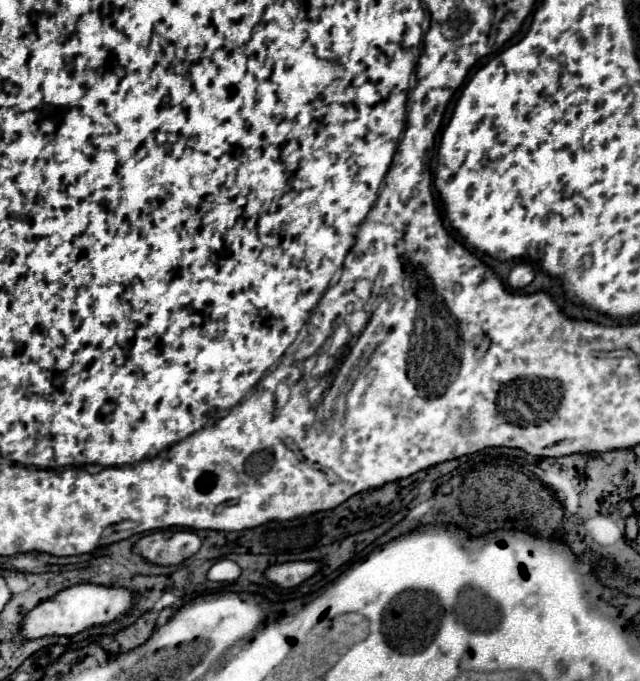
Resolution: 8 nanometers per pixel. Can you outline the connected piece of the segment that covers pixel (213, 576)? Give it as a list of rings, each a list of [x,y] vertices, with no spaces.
[[[220,560],[216,562],[210,572],[208,572],[208,580],[215,582],[234,582],[238,576],[242,574],[240,566],[232,560]]]

